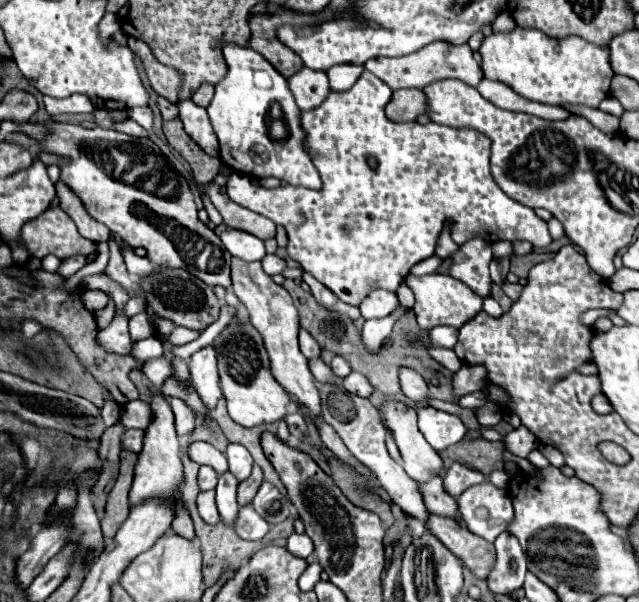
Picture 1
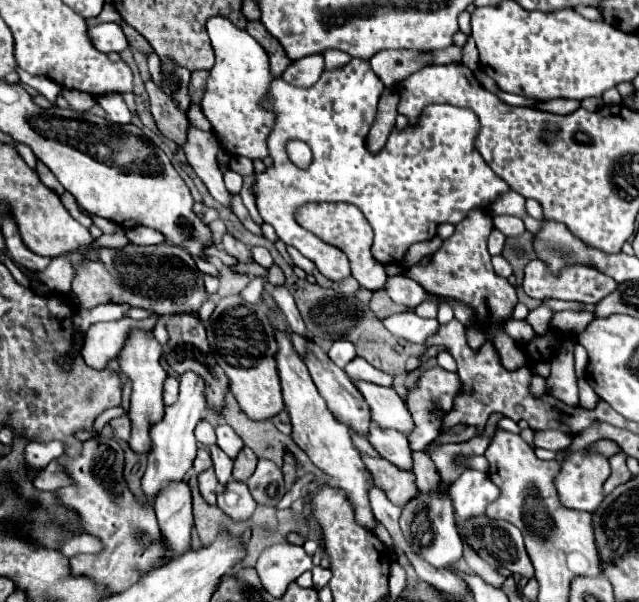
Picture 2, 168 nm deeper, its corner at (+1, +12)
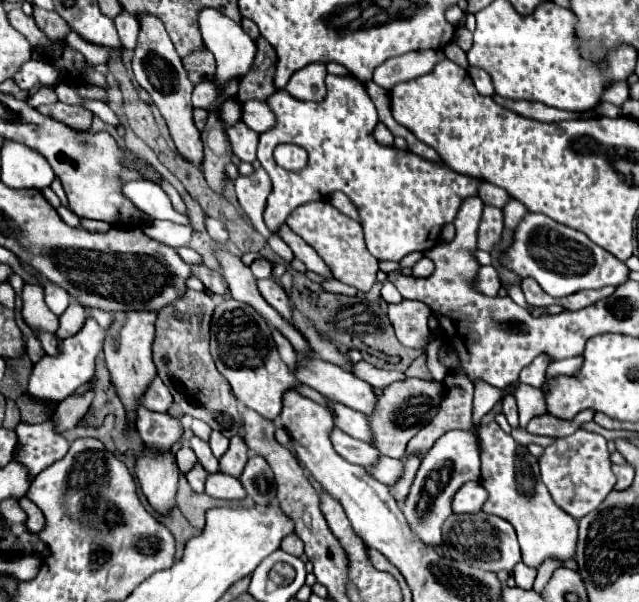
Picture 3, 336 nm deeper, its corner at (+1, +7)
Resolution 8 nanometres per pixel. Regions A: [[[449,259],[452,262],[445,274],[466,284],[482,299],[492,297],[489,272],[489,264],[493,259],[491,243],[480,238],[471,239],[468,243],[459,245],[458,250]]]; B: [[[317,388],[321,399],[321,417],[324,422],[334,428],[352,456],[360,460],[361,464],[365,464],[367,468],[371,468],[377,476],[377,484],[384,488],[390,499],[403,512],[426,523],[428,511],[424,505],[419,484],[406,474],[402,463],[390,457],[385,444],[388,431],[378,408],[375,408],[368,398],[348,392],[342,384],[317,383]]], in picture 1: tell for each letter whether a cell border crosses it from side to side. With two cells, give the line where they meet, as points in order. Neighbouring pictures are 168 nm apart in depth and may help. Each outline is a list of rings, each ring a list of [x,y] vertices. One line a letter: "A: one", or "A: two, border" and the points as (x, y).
A: one
B: one

